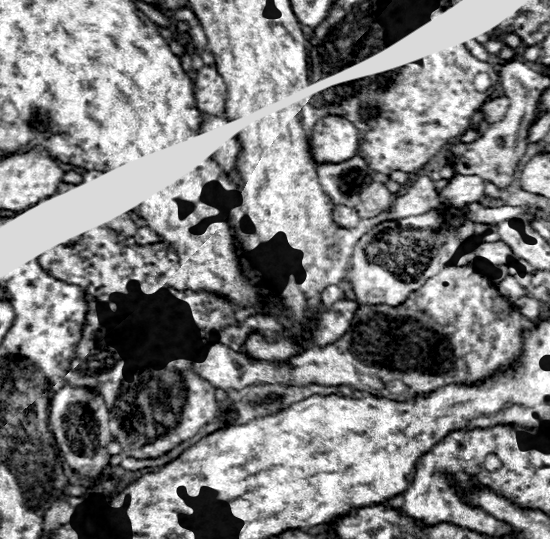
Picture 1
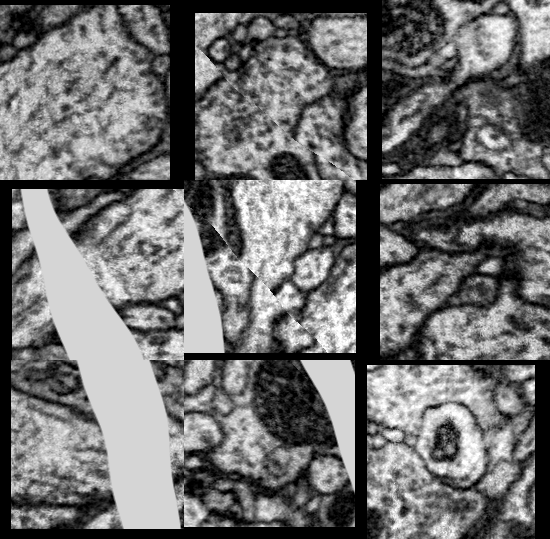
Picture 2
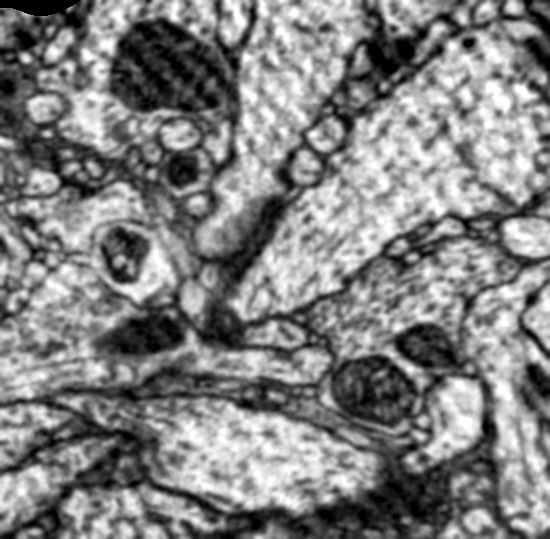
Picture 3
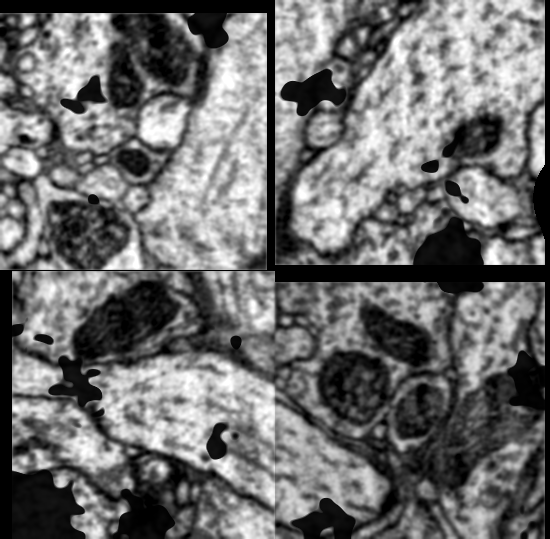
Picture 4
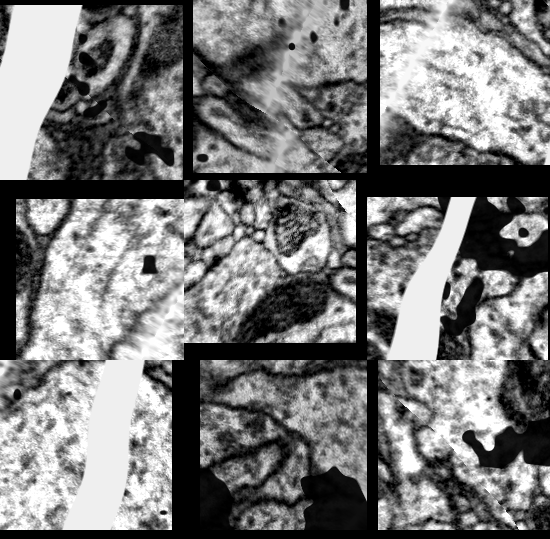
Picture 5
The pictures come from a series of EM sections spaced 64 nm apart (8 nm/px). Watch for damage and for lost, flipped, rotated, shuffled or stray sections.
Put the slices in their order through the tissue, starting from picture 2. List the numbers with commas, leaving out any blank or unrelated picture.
2, 3, 5, 1, 4

